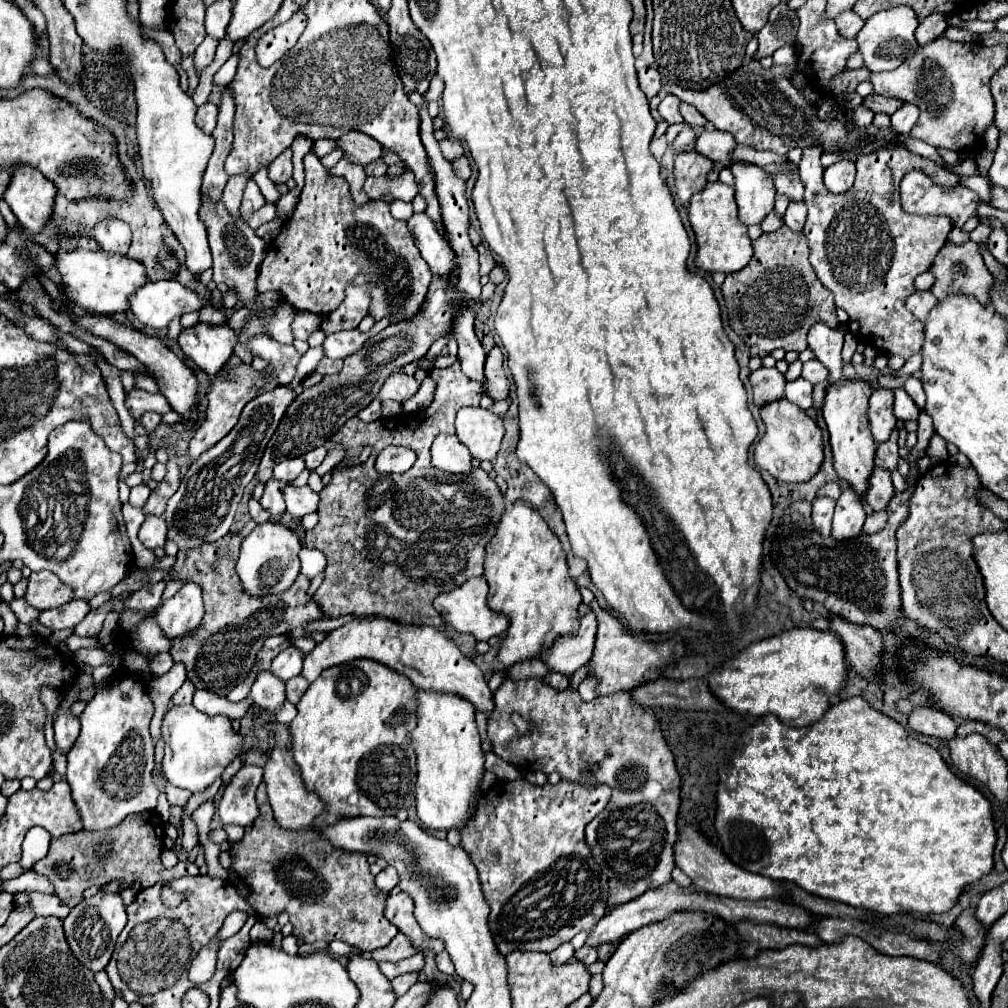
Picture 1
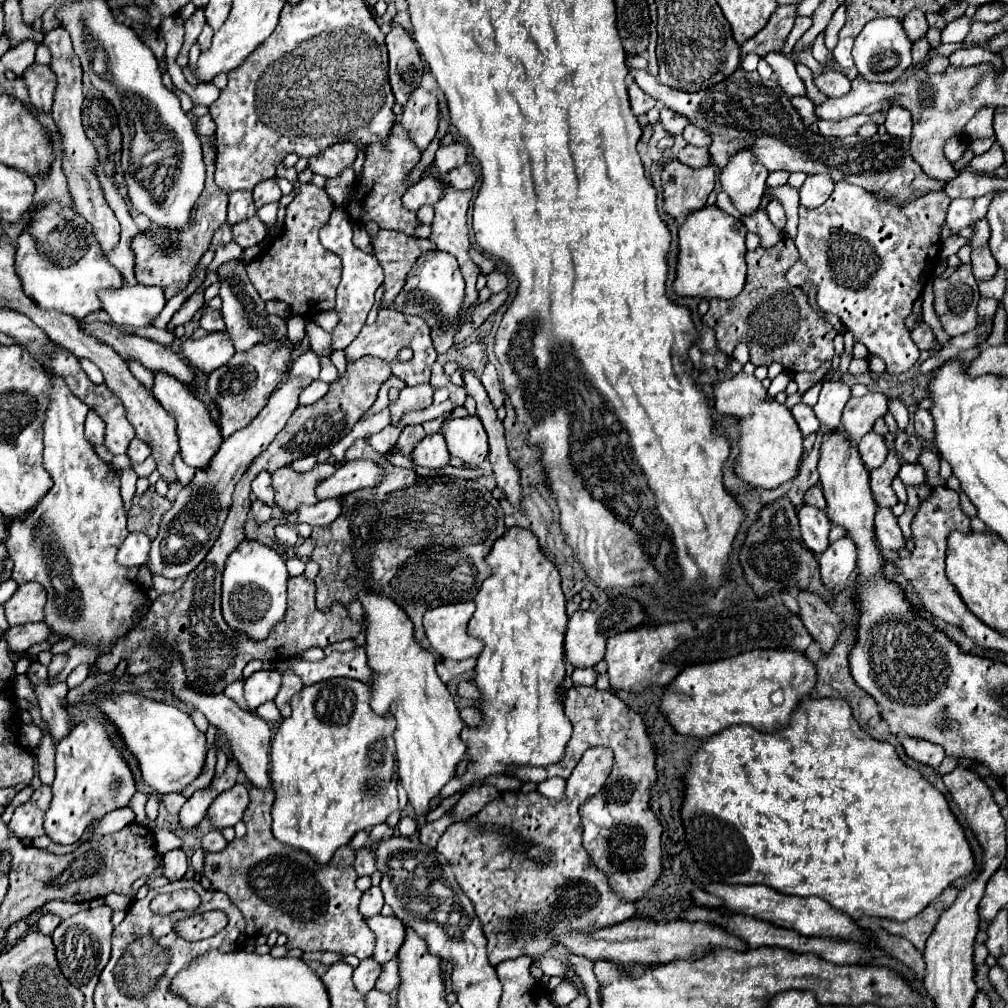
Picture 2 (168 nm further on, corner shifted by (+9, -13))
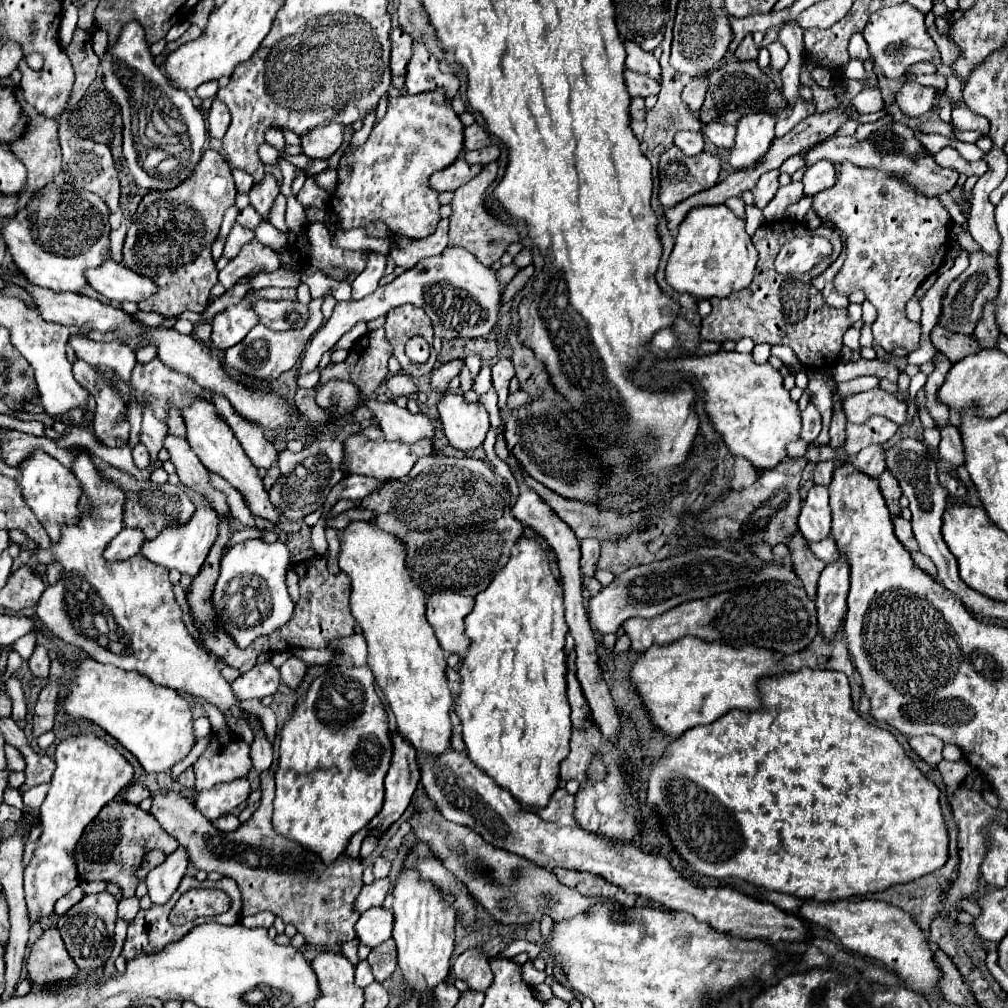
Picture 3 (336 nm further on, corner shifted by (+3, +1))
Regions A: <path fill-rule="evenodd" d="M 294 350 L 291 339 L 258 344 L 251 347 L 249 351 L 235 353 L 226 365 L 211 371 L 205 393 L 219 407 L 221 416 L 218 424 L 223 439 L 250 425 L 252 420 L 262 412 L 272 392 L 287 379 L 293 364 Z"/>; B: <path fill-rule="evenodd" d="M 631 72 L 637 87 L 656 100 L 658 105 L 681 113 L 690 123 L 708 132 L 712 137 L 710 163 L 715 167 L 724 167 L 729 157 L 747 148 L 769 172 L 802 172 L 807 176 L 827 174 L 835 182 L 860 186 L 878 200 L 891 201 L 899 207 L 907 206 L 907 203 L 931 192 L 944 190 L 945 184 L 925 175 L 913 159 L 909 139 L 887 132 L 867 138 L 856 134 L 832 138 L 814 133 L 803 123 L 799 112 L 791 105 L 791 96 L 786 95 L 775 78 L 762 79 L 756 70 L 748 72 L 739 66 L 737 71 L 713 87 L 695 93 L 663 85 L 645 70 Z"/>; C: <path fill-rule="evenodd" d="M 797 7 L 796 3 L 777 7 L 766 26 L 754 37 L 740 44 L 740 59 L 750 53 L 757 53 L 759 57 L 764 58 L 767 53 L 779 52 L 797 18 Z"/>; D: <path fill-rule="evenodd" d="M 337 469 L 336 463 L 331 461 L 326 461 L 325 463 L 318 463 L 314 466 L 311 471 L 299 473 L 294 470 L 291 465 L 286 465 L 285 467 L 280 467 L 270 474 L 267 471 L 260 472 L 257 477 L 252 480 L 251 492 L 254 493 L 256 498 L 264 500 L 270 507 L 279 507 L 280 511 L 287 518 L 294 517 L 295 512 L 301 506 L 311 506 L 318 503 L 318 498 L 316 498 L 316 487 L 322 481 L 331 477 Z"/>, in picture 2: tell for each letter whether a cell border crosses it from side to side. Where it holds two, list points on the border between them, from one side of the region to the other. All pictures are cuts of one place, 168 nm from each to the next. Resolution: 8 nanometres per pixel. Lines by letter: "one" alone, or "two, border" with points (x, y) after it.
A: one
B: one
C: one
D: two, border (271, 474), (274, 492), (273, 503), (275, 506)

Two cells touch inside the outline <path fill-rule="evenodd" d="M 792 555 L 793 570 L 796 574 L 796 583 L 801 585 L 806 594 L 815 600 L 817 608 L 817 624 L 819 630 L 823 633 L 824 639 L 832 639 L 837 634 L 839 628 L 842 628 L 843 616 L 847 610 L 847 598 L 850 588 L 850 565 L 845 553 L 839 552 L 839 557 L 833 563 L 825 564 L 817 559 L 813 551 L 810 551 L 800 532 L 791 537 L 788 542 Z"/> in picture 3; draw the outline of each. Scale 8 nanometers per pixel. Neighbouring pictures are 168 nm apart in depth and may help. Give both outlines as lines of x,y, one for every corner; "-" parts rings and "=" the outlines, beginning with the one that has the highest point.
800,532
791,537
787,547
792,553
791,557
794,563
792,568
796,574
796,583
804,588
804,591
812,600
815,600
819,577
826,564
814,556
813,551
810,551
808,546
806,546
803,535
=
845,553
833,563
826,564
818,581
817,624
824,639
832,639
842,628
843,616
847,610
847,598
850,588
850,565

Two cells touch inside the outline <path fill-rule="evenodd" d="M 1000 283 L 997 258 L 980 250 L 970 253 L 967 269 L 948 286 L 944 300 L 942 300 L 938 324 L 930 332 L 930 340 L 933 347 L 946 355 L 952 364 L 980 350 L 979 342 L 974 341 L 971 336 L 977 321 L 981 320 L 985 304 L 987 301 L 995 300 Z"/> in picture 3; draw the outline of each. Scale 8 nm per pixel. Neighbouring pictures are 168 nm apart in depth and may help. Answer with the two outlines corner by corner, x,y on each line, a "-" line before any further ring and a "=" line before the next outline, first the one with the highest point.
982,250
970,253
967,269
948,286
944,300
942,300
938,324
951,332
972,336
977,321
981,320
985,304
987,301
995,300
1000,283
997,258
=
940,324
933,327
930,340
933,347
946,355
952,364
980,350
979,342
974,341
971,336
951,332

